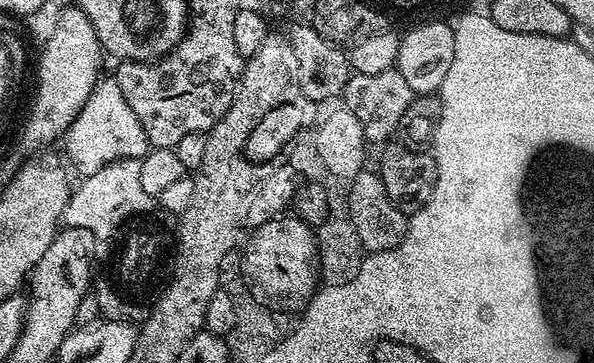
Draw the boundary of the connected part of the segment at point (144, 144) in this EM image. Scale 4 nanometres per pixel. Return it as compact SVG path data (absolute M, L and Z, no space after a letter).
M115 79L99 81L66 133L68 156L81 177L90 176L110 163L148 155L148 136L144 133L143 122L136 115L137 109L122 98L122 90L116 85Z

